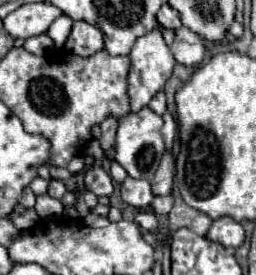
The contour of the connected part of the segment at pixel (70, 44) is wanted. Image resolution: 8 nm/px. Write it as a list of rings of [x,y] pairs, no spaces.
[[[75,22],[73,30],[65,42],[65,50],[77,56],[91,56],[103,48],[103,34],[97,26],[87,22]]]

